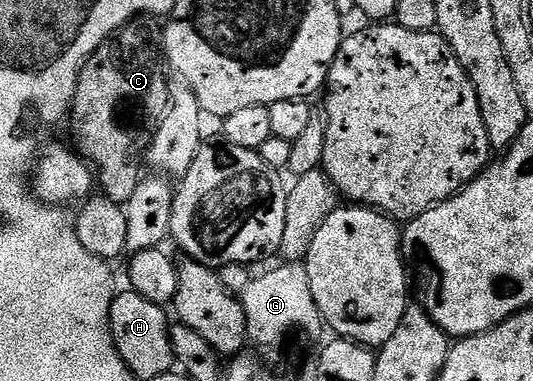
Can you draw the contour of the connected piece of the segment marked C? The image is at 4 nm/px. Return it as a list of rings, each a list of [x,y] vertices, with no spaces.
[[[155,16],[133,18],[92,52],[91,59],[81,68],[75,100],[69,111],[69,122],[75,125],[74,145],[78,153],[96,166],[100,185],[103,184],[102,193],[120,204],[128,202],[143,182],[143,154],[145,158],[155,141],[159,123],[167,117],[173,105],[171,82],[167,79],[169,63],[163,48],[164,27],[161,22],[159,26],[158,21],[160,19]]]

